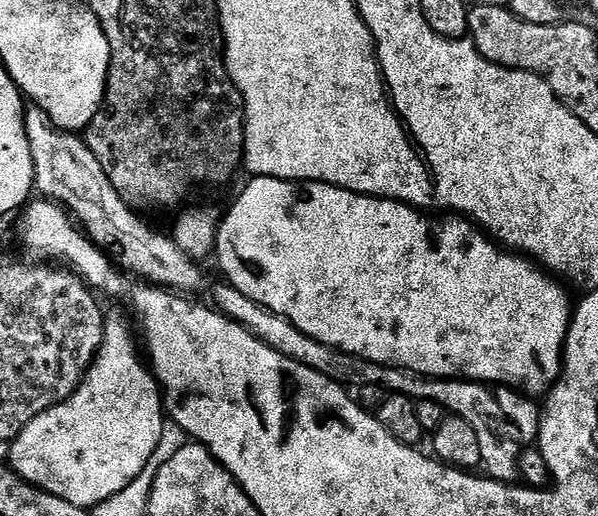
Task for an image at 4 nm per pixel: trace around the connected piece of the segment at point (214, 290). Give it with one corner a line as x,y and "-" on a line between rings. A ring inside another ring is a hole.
33,105
26,107
26,132
32,149
34,186
37,194
42,194
39,196
43,200
59,203
66,208
75,224
81,227
90,236
90,240
98,244
123,272
155,287
164,287
187,297
201,296
201,291
207,290
205,298
221,315
226,315
251,331
260,341
264,341
264,345
268,345
268,349
276,349
276,353
284,353
284,357
292,357
292,361
308,365
308,369
316,369
316,373
324,373
324,377
336,381
342,387
359,389
364,386
380,386
391,395
403,395
415,401
436,401
450,415
459,415
472,425
472,429
476,429
476,437
480,441
481,470
489,478
508,484
513,484
519,478
523,448
509,419
506,418
504,409
500,409
497,394
487,384
472,383
469,379
428,379
424,375
414,375
399,367
385,367
349,355
332,345
316,341
316,337
308,337
308,333
300,333
300,329
296,329
292,321
272,313
264,305
256,305
252,297
244,297
240,289
225,281
219,281
210,287
209,281
202,279
201,273
198,272
199,264
180,249
177,241
169,234
161,235
156,228
149,227
142,220
145,218
139,212
133,211
120,197
120,193
112,189
108,173
104,173
100,161
96,161
92,149
88,149
85,138
79,137
73,131
61,131
48,117
48,113
44,113
44,109

